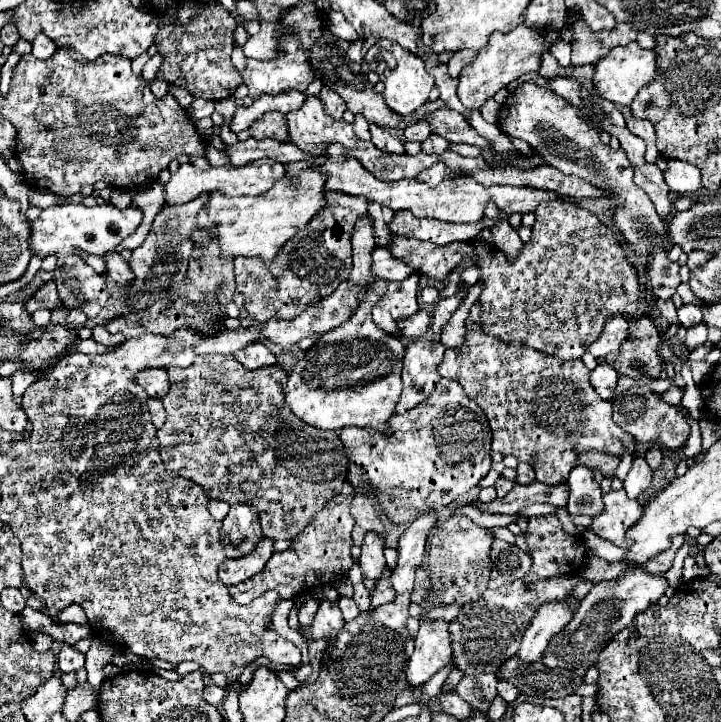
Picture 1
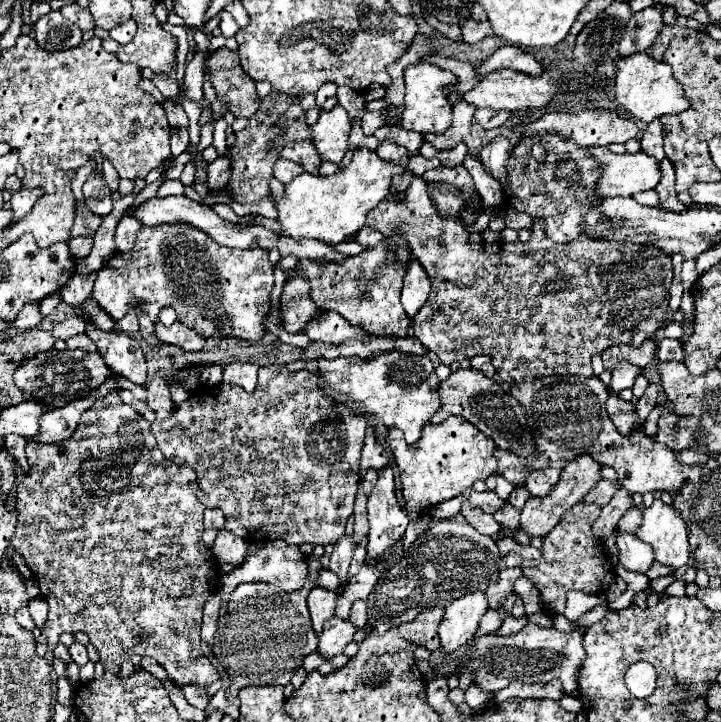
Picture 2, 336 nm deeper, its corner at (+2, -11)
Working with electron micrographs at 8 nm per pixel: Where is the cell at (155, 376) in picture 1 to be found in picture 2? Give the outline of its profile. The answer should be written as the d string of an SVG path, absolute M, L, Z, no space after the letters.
M83 316L83 322L87 328L85 334L97 344L97 350L101 352L105 364L111 366L115 374L125 376L133 384L147 382L147 362L135 338L127 334L113 334L113 332L95 328L87 316Z

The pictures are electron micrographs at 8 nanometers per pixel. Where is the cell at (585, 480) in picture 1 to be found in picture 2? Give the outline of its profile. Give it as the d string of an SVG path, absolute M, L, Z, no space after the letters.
M617 530L617 546L619 546L619 562L621 566L635 570L635 572L647 572L651 564L655 562L653 548L649 544L643 544L637 536L623 534Z

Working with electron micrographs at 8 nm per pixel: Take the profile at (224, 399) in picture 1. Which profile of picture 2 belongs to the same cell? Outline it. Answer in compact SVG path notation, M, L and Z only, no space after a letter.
M267 364L263 368L259 368L259 382L257 388L253 392L245 392L243 388L235 388L233 384L217 384L217 386L203 386L199 392L195 392L195 396L189 396L181 406L175 406L171 396L169 396L169 388L163 384L163 380L157 376L147 384L147 404L151 410L155 410L157 418L151 424L153 426L153 434L157 438L157 446L163 452L163 456L175 464L183 464L183 466L191 466L199 480L199 488L203 494L213 496L215 500L215 508L221 508L225 514L225 530L243 536L245 540L285 540L289 544L335 544L337 538L345 532L345 522L347 518L353 514L353 500L357 494L357 484L359 484L359 456L361 456L361 446L363 446L363 438L365 438L365 412L361 408L349 408L345 406L345 398L341 394L335 394L331 390L327 390L323 378L319 372L309 372L309 370L301 370L301 372L287 372L281 364Z

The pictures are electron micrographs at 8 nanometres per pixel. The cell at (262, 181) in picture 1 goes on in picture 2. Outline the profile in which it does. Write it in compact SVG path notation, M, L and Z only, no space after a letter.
M281 158L277 164L275 164L275 178L277 180L281 180L283 184L289 184L295 176L299 176L299 174L303 174L305 170L299 166L299 164L295 164L295 162L291 162L291 160L285 160L285 158Z

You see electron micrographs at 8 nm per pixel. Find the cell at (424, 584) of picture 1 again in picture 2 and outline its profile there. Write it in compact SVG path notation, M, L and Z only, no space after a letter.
M431 608L431 610L425 610L421 612L413 622L407 622L407 624L401 624L399 626L399 634L411 642L411 644L417 644L417 646L425 646L429 652L437 650L439 648L439 634L437 634L437 628L439 628L439 622L443 618L443 608Z

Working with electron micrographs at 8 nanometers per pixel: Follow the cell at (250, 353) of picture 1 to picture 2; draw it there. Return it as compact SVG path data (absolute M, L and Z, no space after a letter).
M231 362L223 370L223 382L241 386L245 392L251 392L257 386L257 364L249 362Z

